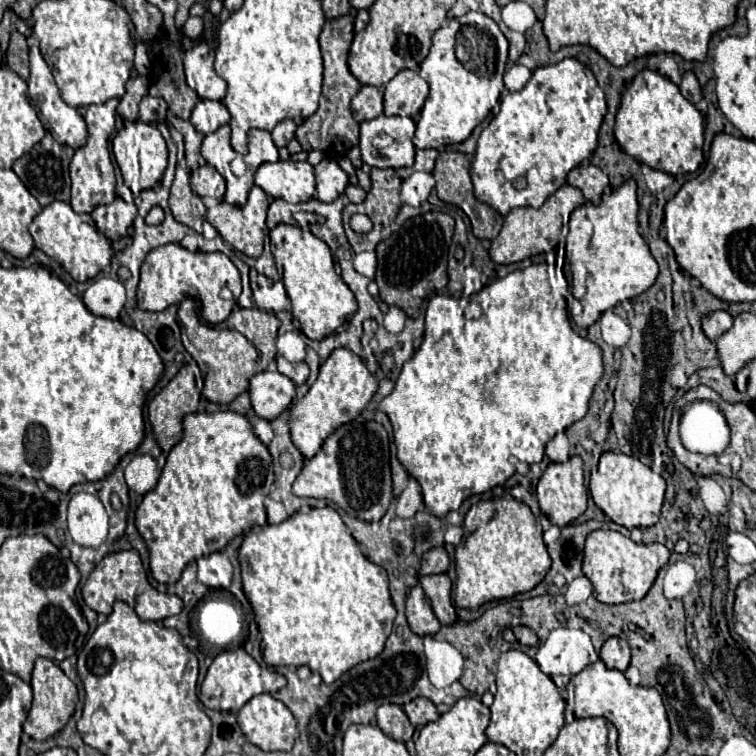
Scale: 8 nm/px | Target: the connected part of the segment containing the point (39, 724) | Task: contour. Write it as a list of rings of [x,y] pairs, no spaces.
[[[36,659],[34,673],[32,673],[32,691],[34,691],[34,703],[28,713],[28,719],[24,723],[24,733],[28,733],[36,741],[44,741],[58,731],[64,729],[68,719],[72,717],[78,701],[78,689],[76,685],[62,673],[62,669],[50,661],[50,659]]]

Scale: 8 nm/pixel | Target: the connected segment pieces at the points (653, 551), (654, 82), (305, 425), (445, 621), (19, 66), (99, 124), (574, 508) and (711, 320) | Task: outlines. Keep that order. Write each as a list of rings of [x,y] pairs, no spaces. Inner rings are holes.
[[[598,529],[592,531],[586,539],[582,571],[592,581],[596,599],[600,603],[614,605],[614,603],[628,603],[642,599],[650,591],[658,571],[668,563],[668,559],[670,551],[662,543],[650,543],[650,545],[634,543],[622,533]]]
[[[652,69],[640,71],[622,93],[614,135],[624,153],[668,175],[694,173],[704,161],[704,119],[700,111],[680,95],[668,77]]]
[[[350,349],[332,351],[332,355],[320,367],[316,383],[290,409],[288,425],[294,447],[304,455],[304,459],[312,459],[320,451],[322,443],[330,433],[334,433],[340,425],[354,421],[362,413],[362,409],[368,405],[376,389],[378,389],[376,377],[370,375],[364,361],[356,353],[352,353]]]
[[[446,573],[440,575],[428,575],[420,577],[420,585],[424,587],[434,615],[442,625],[454,625],[456,623],[456,609],[452,605],[452,583]]]
[[[12,33],[12,41],[10,47],[6,51],[6,65],[18,73],[24,81],[30,75],[30,65],[28,65],[28,45],[26,45],[26,37],[20,33]]]
[[[110,99],[102,105],[90,105],[86,109],[86,125],[88,125],[88,141],[82,149],[76,149],[72,163],[70,163],[70,179],[72,179],[72,209],[76,213],[92,213],[94,207],[112,203],[116,199],[116,179],[114,167],[108,153],[108,137],[114,129],[116,121],[116,105],[118,99]]]
[[[570,457],[566,463],[550,463],[544,471],[544,475],[538,481],[538,503],[542,513],[550,519],[552,525],[566,527],[574,519],[578,519],[586,511],[586,501],[588,501],[588,489],[584,485],[584,475],[582,475],[582,459]]]
[[[712,311],[702,319],[702,329],[710,341],[726,333],[730,327],[732,327],[732,317],[726,311]]]

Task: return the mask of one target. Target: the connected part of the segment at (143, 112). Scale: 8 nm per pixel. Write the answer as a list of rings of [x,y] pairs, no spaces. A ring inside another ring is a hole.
[[[146,95],[144,101],[140,101],[140,119],[144,123],[162,123],[166,119],[166,101],[162,97]]]

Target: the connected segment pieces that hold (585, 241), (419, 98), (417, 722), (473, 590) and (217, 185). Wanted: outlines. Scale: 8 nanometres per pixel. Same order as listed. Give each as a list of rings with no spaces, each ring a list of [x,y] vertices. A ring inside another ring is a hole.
[[[632,179],[604,193],[600,205],[586,201],[572,211],[566,237],[566,259],[570,261],[573,275],[574,302],[569,312],[573,322],[582,329],[596,323],[606,309],[620,305],[624,299],[634,299],[652,287],[658,277],[658,263],[644,237],[638,233],[638,199]]]
[[[410,69],[400,71],[384,91],[384,115],[406,115],[416,119],[428,97],[428,83]]]
[[[416,697],[410,703],[406,703],[404,713],[408,715],[408,719],[414,727],[422,727],[422,725],[438,719],[438,711],[436,711],[434,703],[426,697]]]
[[[488,499],[470,507],[464,519],[464,537],[456,547],[454,601],[464,609],[478,609],[496,599],[534,589],[550,569],[542,529],[530,507],[518,499]]]
[[[204,165],[204,167],[198,167],[196,171],[192,171],[190,187],[192,187],[192,191],[196,195],[200,195],[200,197],[214,197],[218,201],[222,201],[224,193],[226,193],[226,181],[210,165]]]

